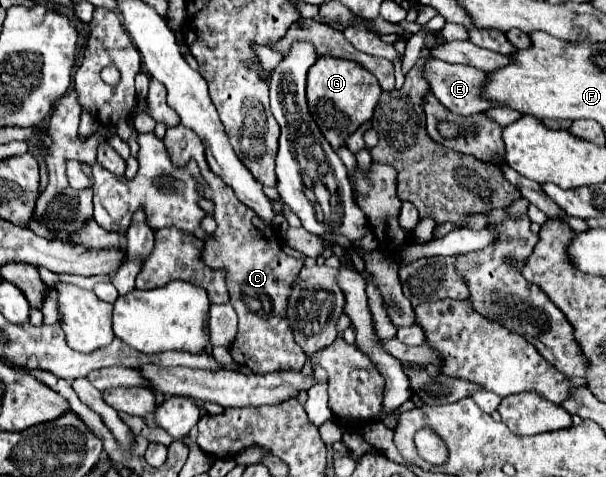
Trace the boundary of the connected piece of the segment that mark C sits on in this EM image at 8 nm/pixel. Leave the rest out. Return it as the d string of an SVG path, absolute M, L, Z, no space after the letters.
M176 126L166 130L164 146L176 168L186 166L194 160L200 168L202 180L208 188L200 186L200 196L214 202L214 220L218 230L204 240L204 250L200 254L202 262L212 270L226 272L226 286L230 292L230 304L238 314L238 334L230 346L230 356L254 373L268 373L272 370L302 370L306 362L304 350L294 342L292 330L286 316L286 298L290 294L290 284L296 280L298 270L304 266L302 260L286 256L282 250L282 240L270 222L264 222L252 208L242 206L234 190L224 184L222 178L212 174L206 158L204 144L186 126Z

